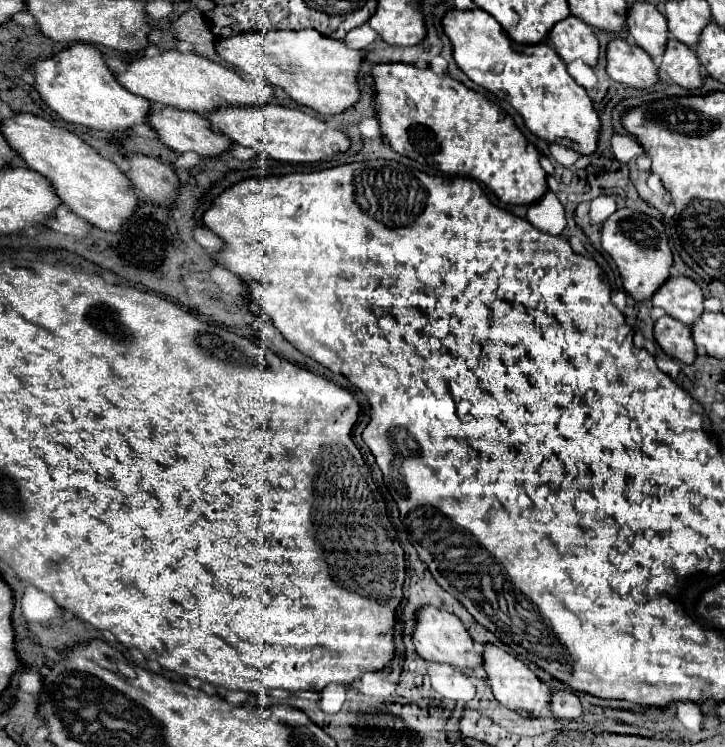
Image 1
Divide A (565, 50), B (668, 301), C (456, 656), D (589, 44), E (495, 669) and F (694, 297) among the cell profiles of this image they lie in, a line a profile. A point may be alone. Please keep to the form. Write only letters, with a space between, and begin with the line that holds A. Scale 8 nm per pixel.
A D
B F
C
E

